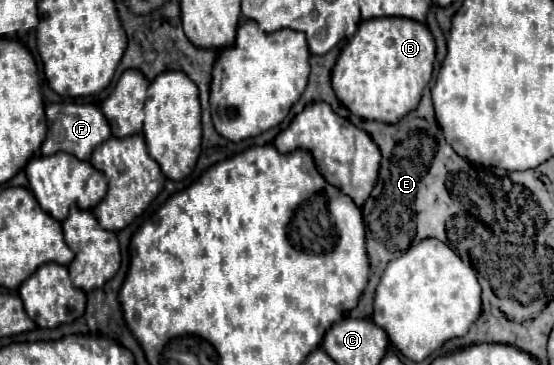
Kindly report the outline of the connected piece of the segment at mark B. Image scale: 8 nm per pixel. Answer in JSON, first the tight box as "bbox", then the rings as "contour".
{"bbox":[332,18,436,124],"contour":[[[370,18],[362,20],[358,24],[358,30],[354,36],[346,42],[342,48],[334,70],[332,70],[332,88],[336,96],[342,100],[350,112],[354,112],[360,118],[366,120],[378,120],[386,124],[396,124],[406,112],[414,110],[418,106],[418,100],[422,98],[422,90],[432,78],[436,62],[436,42],[430,34],[428,26],[410,20],[410,18]]]}

